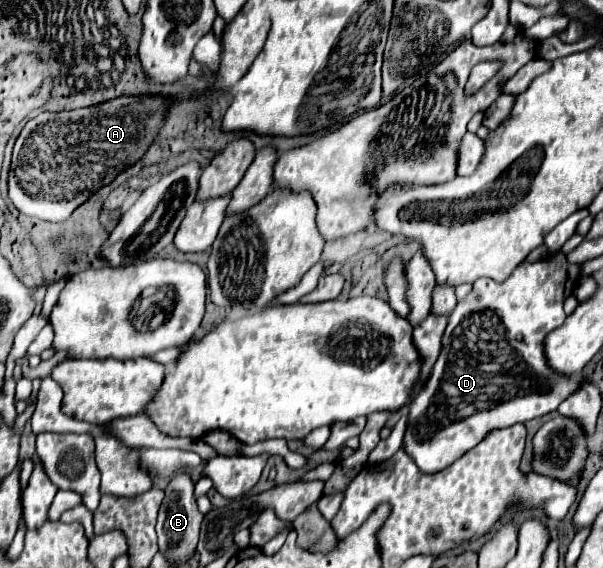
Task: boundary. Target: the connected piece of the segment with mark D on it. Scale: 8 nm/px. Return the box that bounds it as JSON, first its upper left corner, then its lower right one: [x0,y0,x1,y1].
[402,253,586,473]

